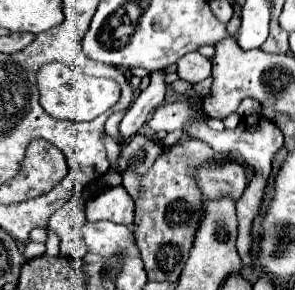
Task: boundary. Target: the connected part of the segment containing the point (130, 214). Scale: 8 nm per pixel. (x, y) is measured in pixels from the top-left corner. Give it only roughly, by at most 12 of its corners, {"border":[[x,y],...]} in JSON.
{"border":[[122,186],[86,202],[90,222],[130,226],[134,202]]}

